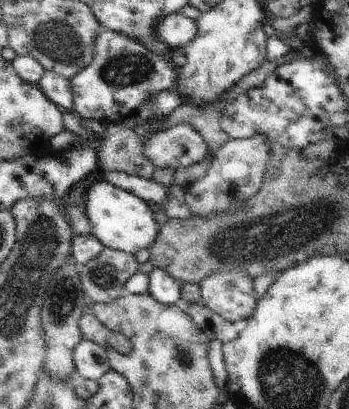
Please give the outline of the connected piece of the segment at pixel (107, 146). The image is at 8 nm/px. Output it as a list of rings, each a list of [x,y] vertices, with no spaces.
[[[124,124],[105,127],[105,139],[97,152],[100,167],[106,172],[126,172],[150,180],[155,167],[143,154],[142,137]]]

